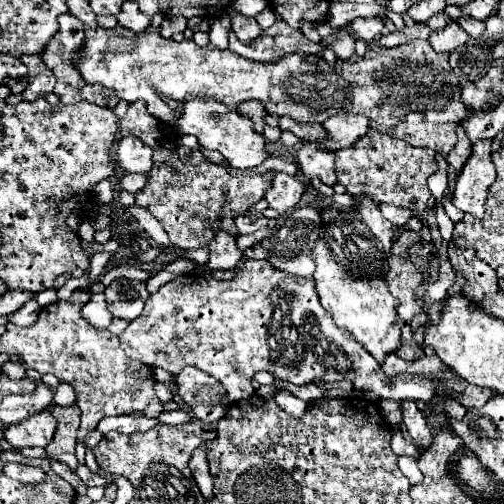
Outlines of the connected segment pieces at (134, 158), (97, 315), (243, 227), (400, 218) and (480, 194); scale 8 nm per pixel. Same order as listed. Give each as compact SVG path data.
M125 137L119 141L117 165L129 173L147 173L153 165L153 149L137 137Z
M93 293L91 295L91 301L83 307L83 317L87 319L87 323L91 323L97 329L107 329L109 327L113 315L107 309L103 293Z
M241 213L235 215L235 227L239 233L255 233L257 229L265 227L269 219L265 219L263 215L251 215L251 213Z
M381 205L379 209L395 227L403 227L403 225L409 223L409 219L415 217L415 213L411 213L409 209L401 209L401 207L395 207L395 205Z
M477 141L457 179L455 207L481 217L485 213L485 199L493 181L495 165L491 163L491 141Z

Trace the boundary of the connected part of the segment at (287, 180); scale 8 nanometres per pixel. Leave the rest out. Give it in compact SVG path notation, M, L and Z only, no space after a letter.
M277 173L275 179L273 179L273 187L265 195L265 199L267 199L271 209L285 213L299 203L303 191L305 191L305 187L299 179L285 175L285 173Z

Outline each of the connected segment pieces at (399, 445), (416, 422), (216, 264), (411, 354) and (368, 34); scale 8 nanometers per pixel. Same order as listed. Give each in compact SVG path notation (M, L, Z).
M395 429L393 439L391 439L391 449L393 449L395 455L407 455L407 457L419 459L419 449L415 445L411 445L397 429Z
M405 401L405 403L401 403L401 411L403 411L403 423L407 427L409 437L417 445L429 447L433 435L431 435L431 429L429 429L427 421L425 421L425 415L417 409L417 403L415 401Z
M219 231L209 243L209 249L209 269L233 269L243 257L241 249L237 247L237 237L229 235L227 231Z
M397 317L396 323L401 327L403 331L403 337L401 337L401 347L395 351L401 359L405 361L415 361L415 359L421 359L425 353L423 349L413 341L413 333L411 333L411 327L407 321L402 320L400 317Z
M373 17L373 19L355 19L349 29L353 31L353 35L357 39L365 39L365 41L371 41L375 35L383 33L383 21L379 17Z

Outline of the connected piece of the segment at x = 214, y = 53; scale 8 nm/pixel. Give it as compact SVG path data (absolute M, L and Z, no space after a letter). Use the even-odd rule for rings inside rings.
M117 25L113 29L89 27L85 31L85 43L81 53L77 55L77 67L87 83L101 83L109 89L115 89L119 99L131 103L137 99L147 101L149 113L167 123L175 121L175 111L159 99L159 93L175 101L185 101L187 97L213 97L229 107L235 107L249 99L257 99L267 113L277 117L289 115L291 119L305 123L323 123L325 119L341 111L361 113L369 117L371 129L377 129L379 133L387 133L413 147L431 147L433 151L447 155L457 141L457 123L467 117L467 107L461 101L461 89L457 85L453 69L449 67L449 53L437 53L427 39L415 39L393 49L371 47L367 51L371 51L371 57L361 57L355 53L349 59L337 59L335 65L329 65L321 55L305 53L291 53L271 63L259 63L245 59L229 49L221 51L215 45L199 47L195 41L177 43L173 39L161 37L157 31L143 31L139 35Z

